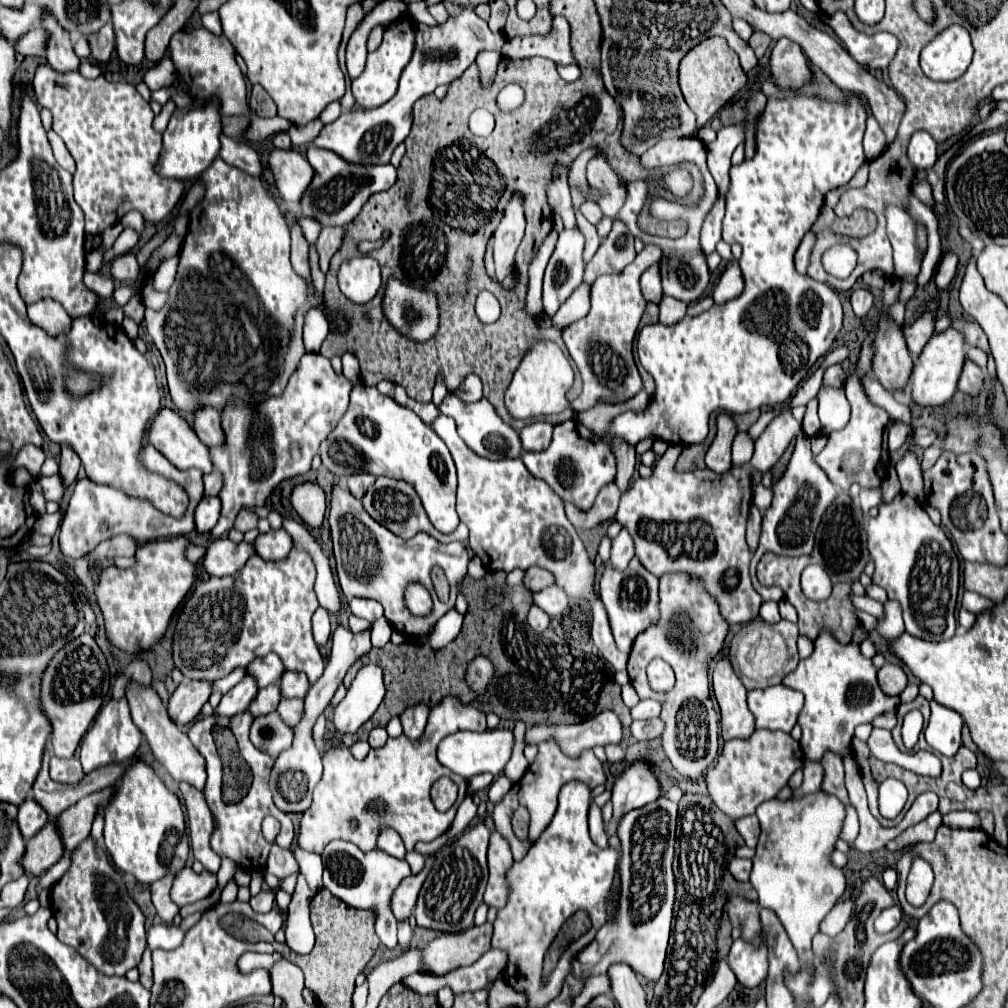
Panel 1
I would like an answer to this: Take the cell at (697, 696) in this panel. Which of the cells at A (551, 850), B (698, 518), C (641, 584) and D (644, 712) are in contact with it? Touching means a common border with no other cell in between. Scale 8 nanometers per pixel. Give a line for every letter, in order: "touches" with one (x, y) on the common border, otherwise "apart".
A: apart
B: touches (706, 590)
C: touches (655, 618)
D: touches (654, 700)

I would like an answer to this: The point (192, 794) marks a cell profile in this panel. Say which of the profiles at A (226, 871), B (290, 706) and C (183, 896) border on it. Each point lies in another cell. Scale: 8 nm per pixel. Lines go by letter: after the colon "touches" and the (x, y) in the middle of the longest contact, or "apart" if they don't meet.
A: touches (219, 864)
B: apart
C: touches (209, 872)

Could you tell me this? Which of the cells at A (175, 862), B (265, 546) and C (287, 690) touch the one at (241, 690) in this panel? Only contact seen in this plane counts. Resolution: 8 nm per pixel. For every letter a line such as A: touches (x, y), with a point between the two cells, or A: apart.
A: apart
B: apart
C: apart

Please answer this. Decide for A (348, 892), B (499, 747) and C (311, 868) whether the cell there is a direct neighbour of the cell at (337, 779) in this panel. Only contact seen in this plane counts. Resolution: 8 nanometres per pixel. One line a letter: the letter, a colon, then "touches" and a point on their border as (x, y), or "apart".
A: touches (350, 842)
B: touches (440, 743)
C: touches (309, 850)

